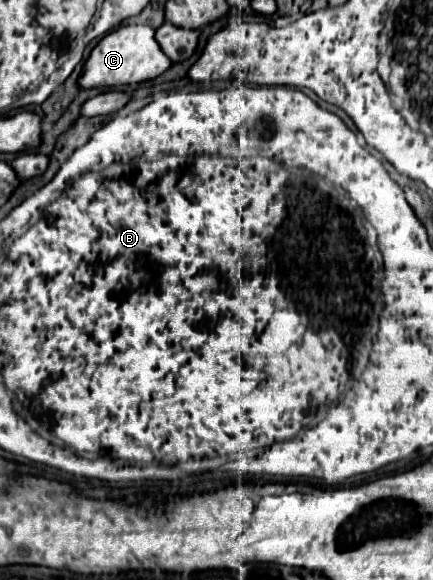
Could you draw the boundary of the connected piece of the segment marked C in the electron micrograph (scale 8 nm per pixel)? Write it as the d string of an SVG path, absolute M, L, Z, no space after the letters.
M128 24L118 30L106 34L96 48L90 52L90 58L84 66L84 72L78 80L82 88L94 86L122 86L122 84L138 84L144 80L152 80L170 68L170 58L162 52L154 38L154 28L146 24Z

